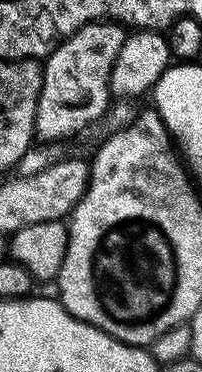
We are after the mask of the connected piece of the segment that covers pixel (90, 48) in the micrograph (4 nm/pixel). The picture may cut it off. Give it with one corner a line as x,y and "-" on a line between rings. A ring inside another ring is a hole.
94,21
76,30
74,34
61,41
57,47
45,58
42,67
42,86
40,99
36,107
35,134
43,142
65,142
65,137
74,137
82,133
93,121
101,122
112,105
110,92
110,72
116,55
120,55
120,47
124,47
128,36
127,26
119,25
117,29
110,29
113,21

